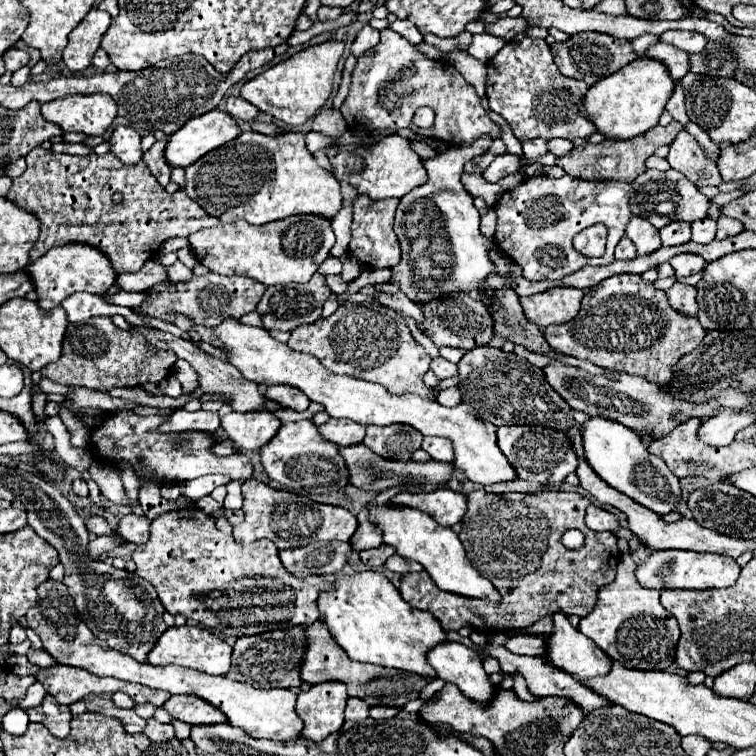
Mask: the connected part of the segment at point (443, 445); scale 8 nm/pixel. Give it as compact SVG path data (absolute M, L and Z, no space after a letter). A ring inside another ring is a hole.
M426 436L424 442L422 442L422 448L424 448L434 460L442 460L442 462L452 462L452 460L454 460L454 450L452 450L448 438Z

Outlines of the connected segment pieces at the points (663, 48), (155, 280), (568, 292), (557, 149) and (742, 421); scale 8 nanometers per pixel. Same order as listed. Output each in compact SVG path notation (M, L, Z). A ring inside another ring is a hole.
M658 42L646 52L646 56L664 62L670 70L672 80L680 80L686 72L690 72L690 54L686 54L684 50L678 50L676 46Z
M156 256L156 258L146 260L142 270L138 270L134 274L118 274L116 282L126 292L142 292L142 290L154 288L156 284L168 282L168 274L166 274L166 266L160 264L160 260Z
M550 288L546 292L520 298L520 304L532 324L546 328L550 324L570 322L580 310L582 296L584 292L578 288Z
M552 138L552 140L548 140L548 150L556 156L566 156L566 154L570 154L570 150L574 150L574 144L570 140Z
M722 410L720 416L708 418L706 422L702 422L700 430L698 430L698 440L710 444L710 446L728 446L736 432L740 432L742 428L754 424L754 412L746 410L746 412L732 412L732 410Z

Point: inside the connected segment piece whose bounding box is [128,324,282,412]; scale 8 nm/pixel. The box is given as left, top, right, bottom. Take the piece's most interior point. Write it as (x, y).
(215, 376)

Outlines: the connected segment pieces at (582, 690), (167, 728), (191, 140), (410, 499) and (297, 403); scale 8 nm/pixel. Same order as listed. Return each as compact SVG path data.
M484 644L484 646L478 646L478 650L486 652L488 656L494 656L500 666L502 666L502 672L520 672L528 684L528 690L534 694L534 696L564 696L564 698L570 698L574 700L584 712L590 712L594 708L600 708L600 706L608 706L610 702L602 696L598 696L596 692L592 692L590 688L586 688L584 684L580 684L578 680L570 678L570 674L566 674L564 670L558 670L556 666L550 666L550 660L548 658L538 658L538 656L516 656L516 654L510 654L510 650L506 650L504 646L492 646L492 644Z
M150 718L150 720L146 722L144 734L146 734L152 742L158 742L158 740L174 740L174 738L176 738L172 724L160 724L160 722L156 722L154 718Z
M216 108L210 114L202 114L202 118L192 118L170 136L166 160L170 166L186 168L206 152L234 140L240 132L236 118Z
M440 488L430 494L410 494L400 492L392 500L392 504L402 504L410 508L418 508L430 514L440 526L454 526L466 514L468 498L462 492L454 492L450 488Z
M268 386L266 398L280 402L290 410L306 410L310 400L302 394L302 390L294 390L294 386Z

